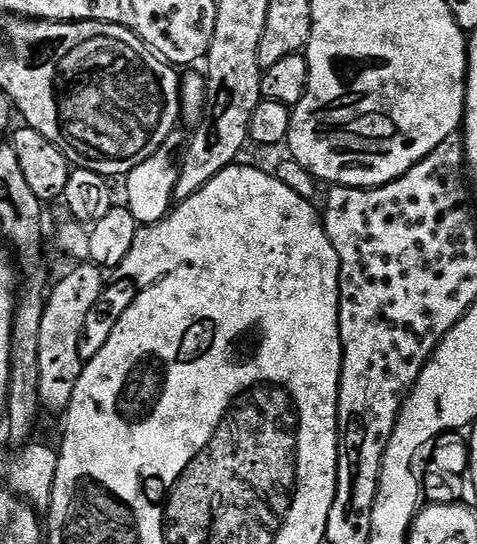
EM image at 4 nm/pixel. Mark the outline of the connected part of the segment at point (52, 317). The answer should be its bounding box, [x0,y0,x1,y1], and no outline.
[39,263,105,415]

